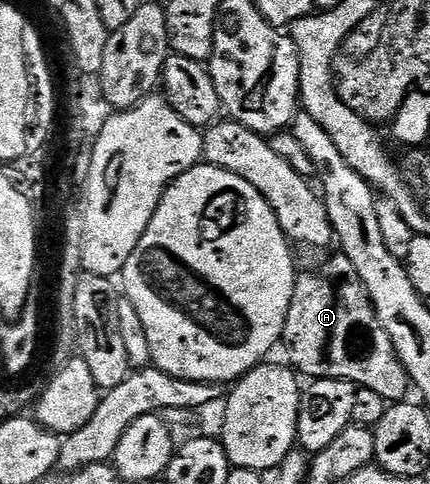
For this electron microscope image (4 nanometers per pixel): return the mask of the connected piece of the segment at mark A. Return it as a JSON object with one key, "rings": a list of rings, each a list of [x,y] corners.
{"rings":[[[341,251],[336,252],[336,257],[321,262],[316,269],[311,269],[308,273],[300,272],[295,278],[295,290],[285,319],[282,348],[287,348],[287,357],[292,361],[290,364],[300,374],[303,372],[307,379],[331,378],[347,381],[356,387],[375,391],[386,403],[402,402],[406,398],[403,396],[407,393],[407,385],[409,389],[407,369],[399,362],[389,335],[386,333],[384,337],[375,337],[373,323],[365,323],[355,315],[355,284],[358,281],[359,276],[353,263]]]}

